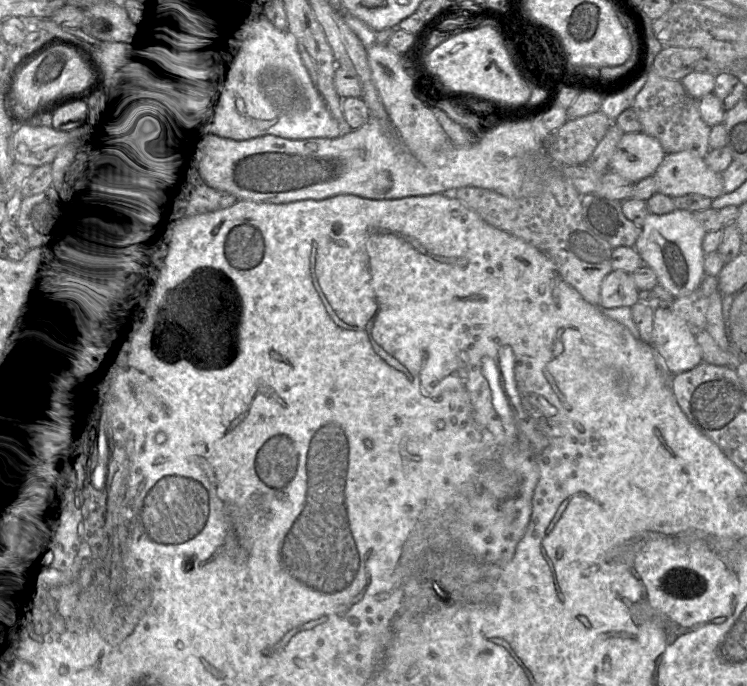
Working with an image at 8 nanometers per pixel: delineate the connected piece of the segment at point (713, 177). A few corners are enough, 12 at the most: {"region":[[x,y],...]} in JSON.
{"region":[[689,151],[667,154],[653,176],[670,197],[725,193],[722,173]]}

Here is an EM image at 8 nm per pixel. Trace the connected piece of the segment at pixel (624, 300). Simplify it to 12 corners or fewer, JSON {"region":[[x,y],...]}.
{"region":[[612,270],[597,306],[631,307],[638,292],[631,273]]}

